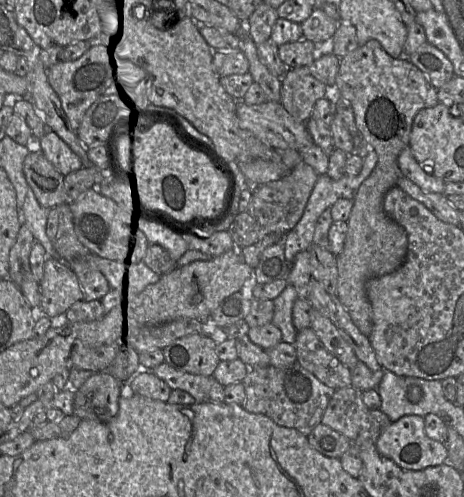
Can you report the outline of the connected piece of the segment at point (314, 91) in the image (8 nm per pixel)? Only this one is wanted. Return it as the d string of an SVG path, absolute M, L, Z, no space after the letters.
M308 66L288 69L281 82L280 103L292 117L302 123L311 118L316 101L328 97L332 92L310 74Z

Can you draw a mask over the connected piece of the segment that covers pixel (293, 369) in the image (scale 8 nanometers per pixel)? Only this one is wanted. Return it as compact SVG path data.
M299 362L285 368L271 365L250 368L242 383L246 391L246 399L242 404L245 410L264 414L276 424L294 428L306 437L321 423L325 409L336 390L322 383Z

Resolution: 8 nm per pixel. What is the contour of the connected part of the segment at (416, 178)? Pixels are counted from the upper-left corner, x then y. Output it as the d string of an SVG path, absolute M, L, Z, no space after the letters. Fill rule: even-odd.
M404 148L398 156L401 175L415 183L422 190L430 193L443 193L445 182L433 176L424 166L419 164L410 148Z

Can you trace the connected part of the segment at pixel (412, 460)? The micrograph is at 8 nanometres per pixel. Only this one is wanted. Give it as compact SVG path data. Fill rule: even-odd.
M406 415L392 422L377 438L376 449L384 457L407 470L422 470L447 462L446 443L429 438L424 430L424 418L419 415Z

